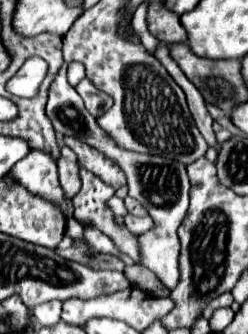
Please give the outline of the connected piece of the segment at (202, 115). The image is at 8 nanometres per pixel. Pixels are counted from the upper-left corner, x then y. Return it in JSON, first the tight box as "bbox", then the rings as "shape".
{"bbox":[156,44,220,150],"shape":[[[158,44],[158,50],[156,50],[156,58],[162,62],[162,66],[168,70],[168,74],[174,78],[174,82],[184,90],[186,94],[186,100],[188,100],[188,108],[192,112],[192,118],[200,130],[200,134],[204,136],[204,140],[208,142],[210,148],[216,148],[220,150],[220,144],[216,140],[216,134],[212,130],[212,118],[206,110],[206,104],[204,104],[204,98],[202,94],[196,90],[196,86],[192,86],[192,82],[188,82],[188,78],[184,78],[182,70],[176,66],[176,62],[170,58],[168,54],[168,48],[164,44]]]}

